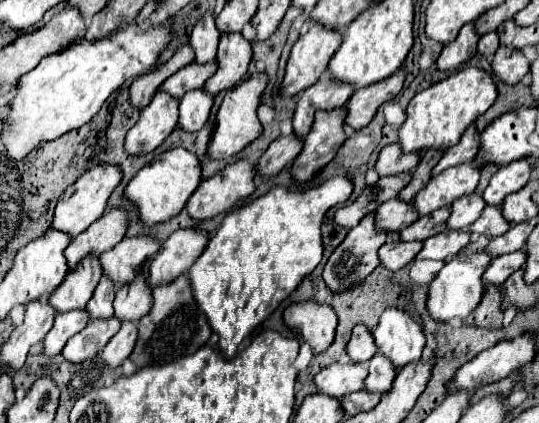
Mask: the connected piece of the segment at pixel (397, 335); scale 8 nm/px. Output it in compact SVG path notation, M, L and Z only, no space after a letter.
M387 307L383 311L373 337L379 353L389 357L397 369L409 361L417 361L425 347L421 325L401 307Z

